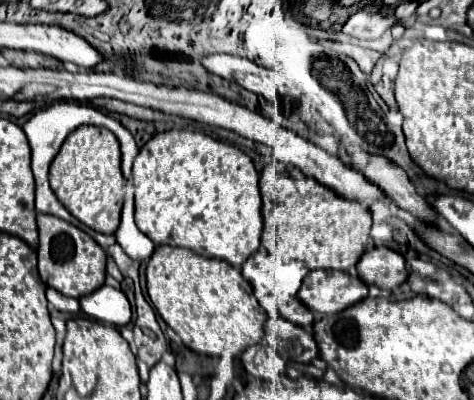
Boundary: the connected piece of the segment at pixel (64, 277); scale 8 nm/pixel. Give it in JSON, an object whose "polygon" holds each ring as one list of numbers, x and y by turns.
{"polygon":[[37,215,39,229,39,247,37,247,37,269,41,281,47,287,57,289,67,297,83,297,97,291,105,283,105,251,81,229,75,225,53,217,53,215]]}

